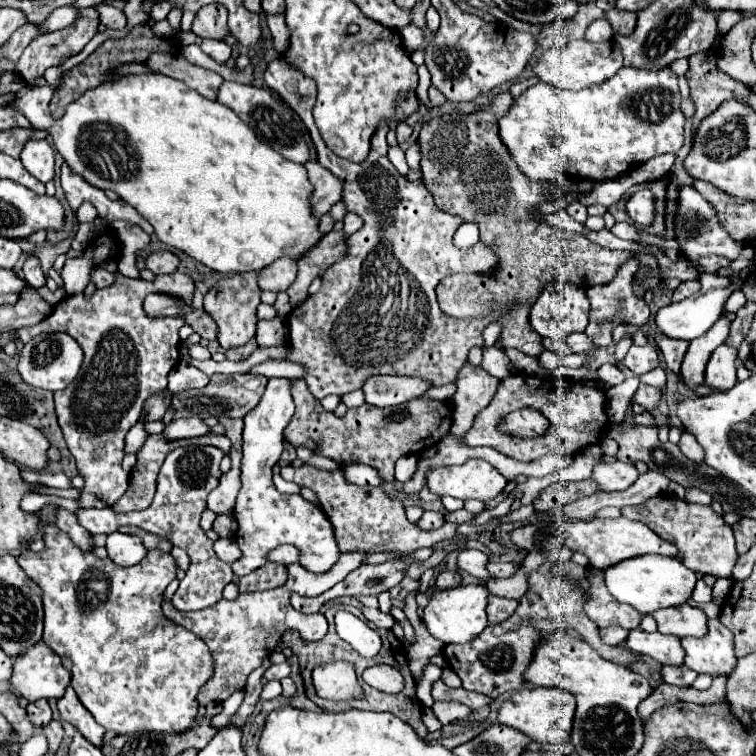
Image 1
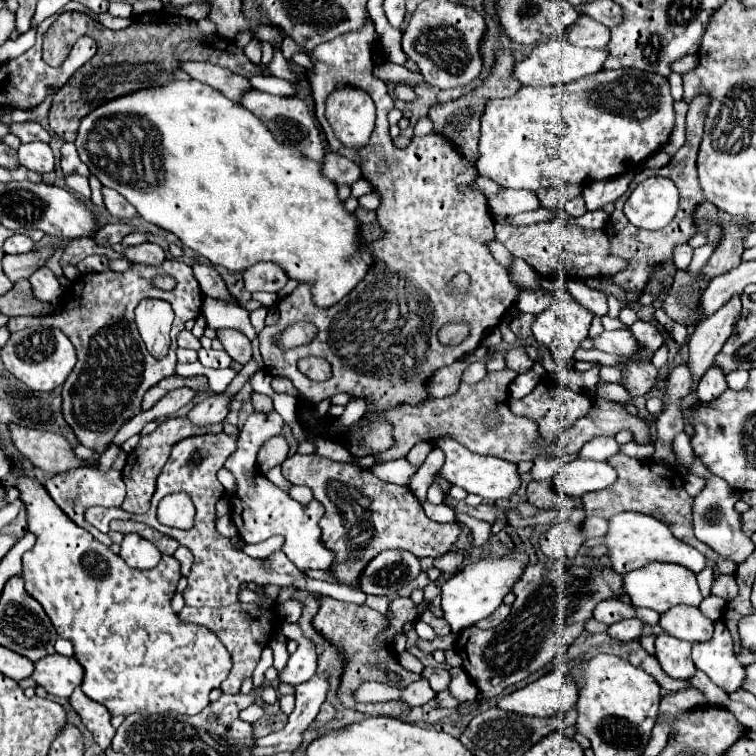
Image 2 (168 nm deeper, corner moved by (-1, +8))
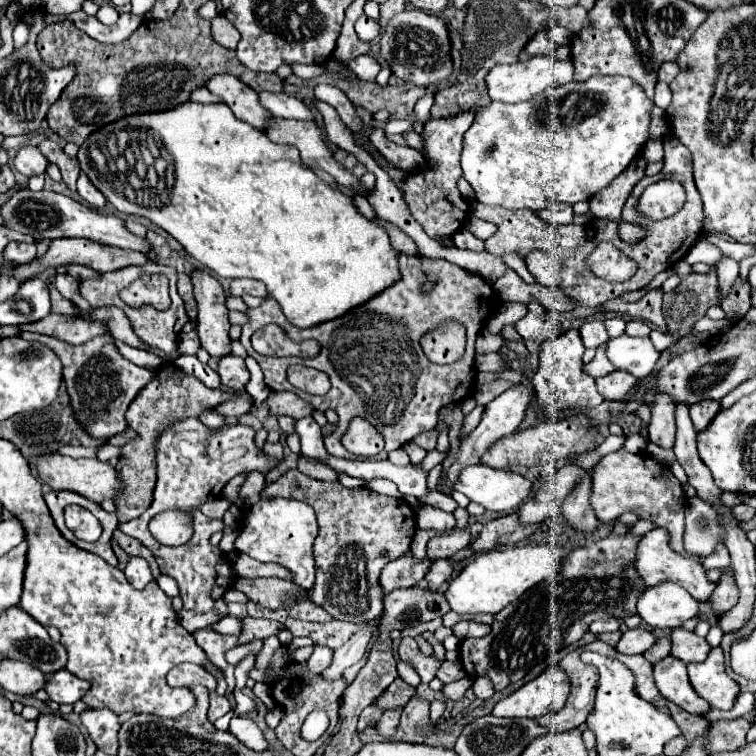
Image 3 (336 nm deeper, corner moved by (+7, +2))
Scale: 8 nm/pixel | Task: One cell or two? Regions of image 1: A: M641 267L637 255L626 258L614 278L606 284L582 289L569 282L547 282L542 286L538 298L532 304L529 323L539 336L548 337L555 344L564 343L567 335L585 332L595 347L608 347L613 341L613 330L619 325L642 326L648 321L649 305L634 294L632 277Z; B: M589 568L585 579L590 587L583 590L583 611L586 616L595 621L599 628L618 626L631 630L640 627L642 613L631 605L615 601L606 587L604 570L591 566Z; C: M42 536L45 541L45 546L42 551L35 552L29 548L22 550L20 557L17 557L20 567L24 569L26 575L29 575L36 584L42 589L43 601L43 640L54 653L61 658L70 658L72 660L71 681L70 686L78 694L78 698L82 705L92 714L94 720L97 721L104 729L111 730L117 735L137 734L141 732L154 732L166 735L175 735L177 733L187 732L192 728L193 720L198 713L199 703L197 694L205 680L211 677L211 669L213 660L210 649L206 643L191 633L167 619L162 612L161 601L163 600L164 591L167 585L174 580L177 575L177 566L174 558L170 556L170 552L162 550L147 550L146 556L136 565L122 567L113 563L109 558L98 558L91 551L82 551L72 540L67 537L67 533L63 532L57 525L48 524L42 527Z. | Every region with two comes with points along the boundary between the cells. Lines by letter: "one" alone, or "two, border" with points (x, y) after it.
A: two, border (585, 290), (584, 292), (589, 303), (588, 322), (585, 326), (585, 331)
B: one
C: one

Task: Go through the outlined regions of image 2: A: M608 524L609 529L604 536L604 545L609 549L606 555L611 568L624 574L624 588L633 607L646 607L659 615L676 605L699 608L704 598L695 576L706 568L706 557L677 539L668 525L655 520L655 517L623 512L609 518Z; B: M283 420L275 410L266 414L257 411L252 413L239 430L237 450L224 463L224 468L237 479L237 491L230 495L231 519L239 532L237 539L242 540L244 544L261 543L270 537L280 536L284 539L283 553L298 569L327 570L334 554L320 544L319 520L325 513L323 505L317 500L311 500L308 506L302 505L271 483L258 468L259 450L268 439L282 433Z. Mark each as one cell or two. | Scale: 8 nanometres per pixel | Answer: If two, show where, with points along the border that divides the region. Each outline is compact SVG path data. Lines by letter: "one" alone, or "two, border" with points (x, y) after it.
A: two, border (624, 574), (657, 561), (680, 564), (695, 575)
B: one

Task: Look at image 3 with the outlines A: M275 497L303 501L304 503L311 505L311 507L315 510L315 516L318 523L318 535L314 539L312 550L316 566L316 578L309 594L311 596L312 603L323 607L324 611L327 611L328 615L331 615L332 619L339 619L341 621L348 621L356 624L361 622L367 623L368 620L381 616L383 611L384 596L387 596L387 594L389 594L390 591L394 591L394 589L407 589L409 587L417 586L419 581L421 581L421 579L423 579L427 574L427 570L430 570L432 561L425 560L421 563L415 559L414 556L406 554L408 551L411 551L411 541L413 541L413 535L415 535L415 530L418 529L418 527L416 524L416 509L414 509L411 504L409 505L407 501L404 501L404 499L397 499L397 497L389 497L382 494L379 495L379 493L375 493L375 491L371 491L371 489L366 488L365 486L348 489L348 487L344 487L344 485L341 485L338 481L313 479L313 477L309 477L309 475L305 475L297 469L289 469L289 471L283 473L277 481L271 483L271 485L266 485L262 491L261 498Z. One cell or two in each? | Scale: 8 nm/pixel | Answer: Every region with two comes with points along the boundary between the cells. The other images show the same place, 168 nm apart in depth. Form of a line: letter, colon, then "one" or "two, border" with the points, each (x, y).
A: two, border (406, 554), (393, 558), (380, 570), (378, 585), (384, 595)

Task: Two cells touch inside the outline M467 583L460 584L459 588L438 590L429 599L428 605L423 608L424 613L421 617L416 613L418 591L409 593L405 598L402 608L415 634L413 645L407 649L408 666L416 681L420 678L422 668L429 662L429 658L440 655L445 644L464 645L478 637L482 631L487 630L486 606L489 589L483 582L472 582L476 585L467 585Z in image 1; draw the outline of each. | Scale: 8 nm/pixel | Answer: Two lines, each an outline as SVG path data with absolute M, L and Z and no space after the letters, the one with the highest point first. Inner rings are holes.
M472 582L476 585L467 585L467 583L460 584L459 588L438 590L429 599L421 616L429 636L445 644L464 645L478 637L482 631L487 630L486 606L489 589L483 582Z
M418 591L409 593L402 608L408 618L407 621L414 628L415 641L413 645L408 647L407 657L410 672L412 672L413 679L417 681L421 676L422 668L429 662L429 658L434 655L440 655L445 647L445 643L429 636L420 615L416 613L418 608L416 595L418 595Z

